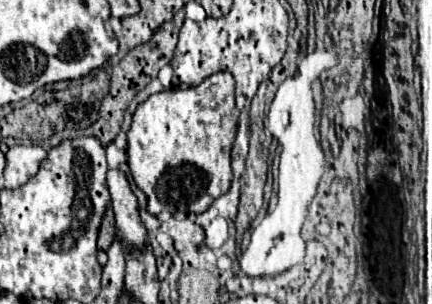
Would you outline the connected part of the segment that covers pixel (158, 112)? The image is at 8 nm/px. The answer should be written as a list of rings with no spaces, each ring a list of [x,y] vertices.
[[[213,73],[203,83],[187,89],[167,89],[151,95],[143,101],[135,115],[133,125],[129,129],[129,145],[127,145],[127,163],[131,175],[149,199],[147,211],[151,215],[159,215],[163,211],[169,213],[203,213],[211,207],[215,199],[229,191],[233,171],[231,171],[231,147],[235,141],[239,123],[239,109],[235,107],[235,81],[231,73]]]

